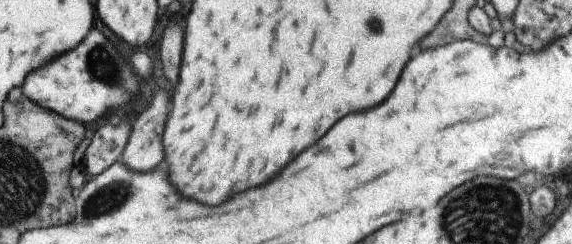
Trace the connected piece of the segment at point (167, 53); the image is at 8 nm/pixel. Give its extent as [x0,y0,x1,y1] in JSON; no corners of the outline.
[158,22,182,83]

